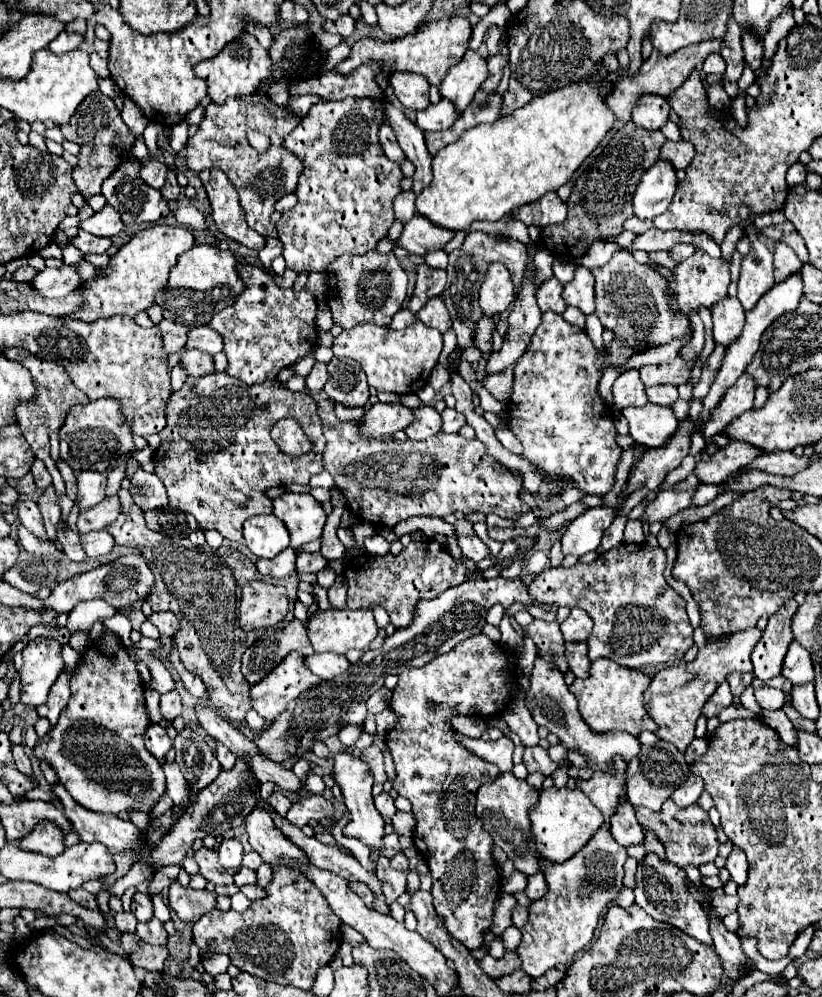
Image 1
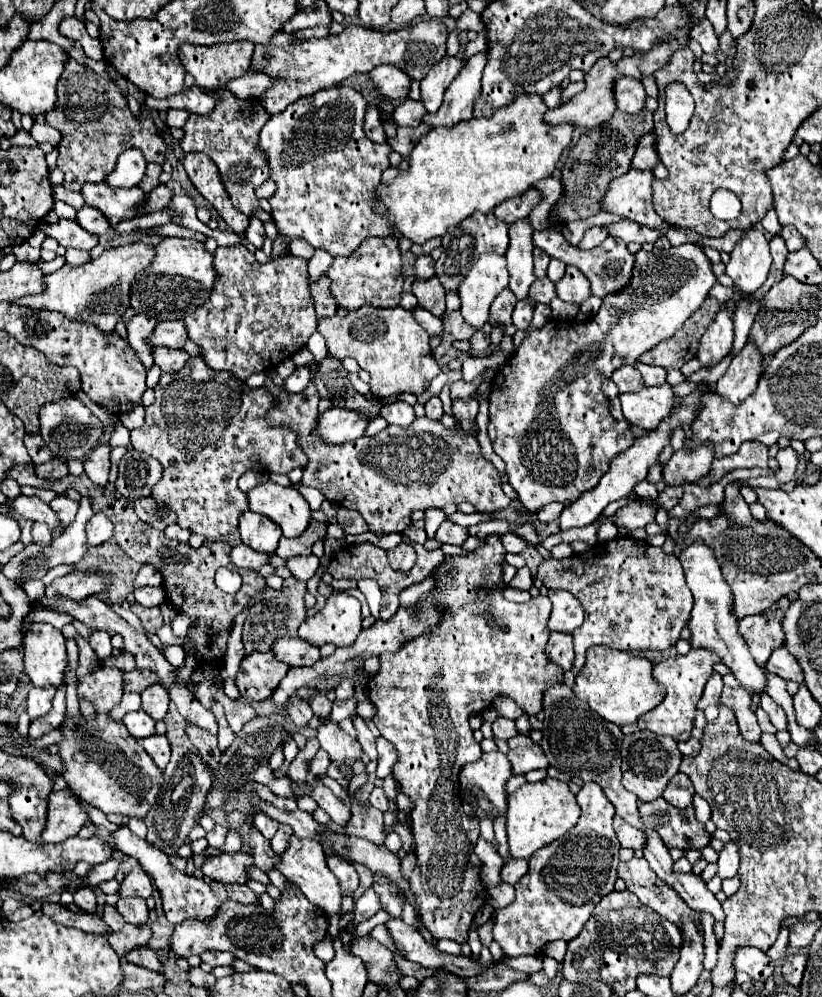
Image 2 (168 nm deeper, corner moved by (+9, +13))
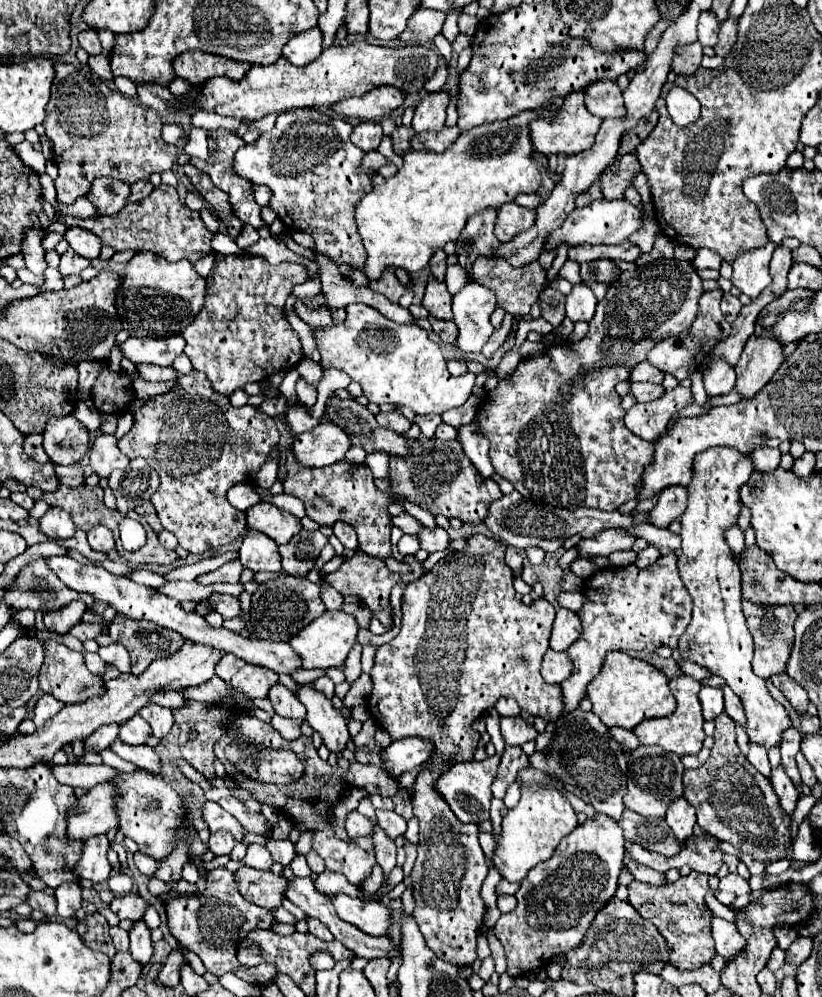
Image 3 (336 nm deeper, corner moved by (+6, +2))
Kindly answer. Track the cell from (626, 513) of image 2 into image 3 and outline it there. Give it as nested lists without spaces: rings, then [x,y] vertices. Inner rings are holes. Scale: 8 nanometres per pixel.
[[[610,528],[602,530],[602,534],[596,534],[594,538],[580,540],[576,550],[578,558],[596,558],[596,556],[610,556],[616,550],[632,550],[636,538],[628,536],[624,530]]]

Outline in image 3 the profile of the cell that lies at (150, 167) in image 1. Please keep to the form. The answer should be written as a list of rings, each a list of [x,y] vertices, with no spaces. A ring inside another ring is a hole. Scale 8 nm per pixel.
[[[96,178],[86,194],[94,208],[102,216],[116,214],[126,206],[126,196],[130,194],[130,186],[124,182],[118,182],[114,178]]]

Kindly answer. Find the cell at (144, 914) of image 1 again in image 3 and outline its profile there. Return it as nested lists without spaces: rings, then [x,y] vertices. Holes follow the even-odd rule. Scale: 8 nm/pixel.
[[[142,920],[136,922],[130,932],[130,954],[142,966],[146,966],[150,962],[152,940],[150,940],[150,930]]]

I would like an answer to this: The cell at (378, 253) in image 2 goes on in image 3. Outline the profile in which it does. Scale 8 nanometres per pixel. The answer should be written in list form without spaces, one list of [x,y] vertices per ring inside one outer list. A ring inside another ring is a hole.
[[[386,270],[386,274],[382,274],[380,280],[370,282],[370,288],[384,294],[392,302],[398,302],[402,298],[402,294],[404,294],[404,286],[398,282],[394,270]]]

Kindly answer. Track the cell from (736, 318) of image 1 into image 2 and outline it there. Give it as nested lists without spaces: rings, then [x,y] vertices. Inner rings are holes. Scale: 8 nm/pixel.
[[[723,303],[719,315],[713,317],[713,323],[701,337],[697,351],[699,361],[703,363],[703,367],[711,367],[713,363],[719,363],[727,355],[727,351],[731,351],[731,345],[733,345],[733,319],[727,303]]]

